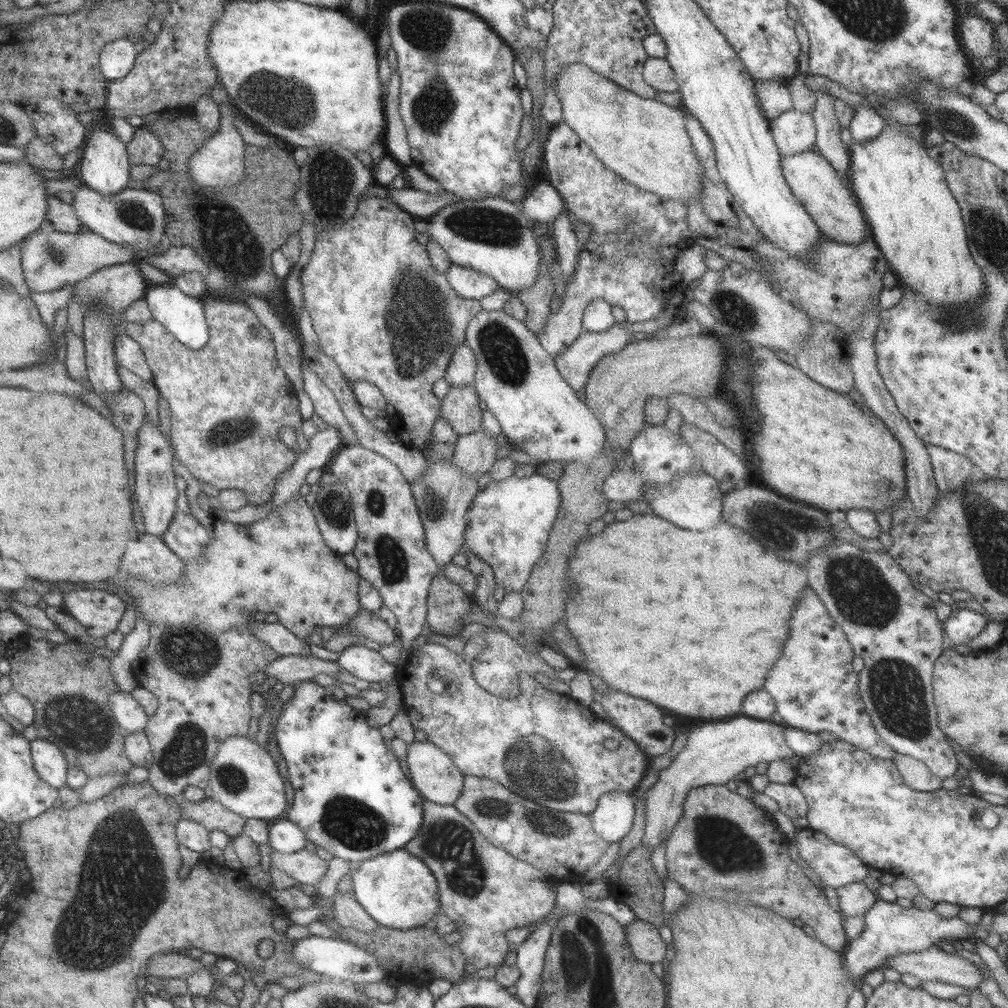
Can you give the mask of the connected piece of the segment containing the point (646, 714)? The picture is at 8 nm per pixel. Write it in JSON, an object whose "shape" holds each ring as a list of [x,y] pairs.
{"shape":[[[608,689],[607,693],[597,693],[593,691],[593,701],[598,702],[607,714],[607,720],[611,726],[615,726],[623,732],[634,744],[649,758],[663,755],[671,747],[676,731],[673,726],[663,724],[662,718],[666,714],[661,707],[627,693]]]}

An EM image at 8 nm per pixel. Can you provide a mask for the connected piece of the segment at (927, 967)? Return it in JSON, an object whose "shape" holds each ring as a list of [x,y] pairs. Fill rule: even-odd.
{"shape":[[[943,945],[891,955],[885,959],[884,966],[899,974],[915,976],[923,982],[937,980],[945,984],[962,986],[968,990],[979,988],[981,982],[981,970],[973,962]]]}

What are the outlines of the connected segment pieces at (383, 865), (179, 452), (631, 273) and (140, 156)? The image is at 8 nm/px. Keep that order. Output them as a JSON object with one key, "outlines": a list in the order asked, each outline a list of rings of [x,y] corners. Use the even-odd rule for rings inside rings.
{"outlines":[[[[397,849],[362,860],[360,864],[356,871],[351,872],[350,881],[353,889],[350,894],[371,918],[375,918],[378,925],[397,930],[431,925],[435,914],[440,912],[439,893],[435,878],[421,860],[407,853],[405,849]]],[[[209,296],[202,297],[201,301],[209,340],[205,346],[197,350],[191,350],[181,344],[155,320],[144,324],[124,321],[123,333],[142,348],[146,363],[152,372],[152,383],[159,396],[167,401],[169,437],[175,458],[199,482],[211,484],[218,491],[241,490],[247,496],[247,505],[259,506],[271,500],[275,476],[289,470],[289,466],[297,460],[297,456],[305,452],[309,446],[308,440],[301,435],[302,423],[296,390],[277,362],[270,333],[259,323],[249,307],[244,303],[223,301]],[[281,426],[290,426],[295,433],[297,442],[295,452],[279,441],[277,434]]],[[[563,121],[550,127],[542,148],[542,162],[545,163],[549,176],[547,182],[561,195],[563,206],[568,213],[577,221],[587,223],[590,229],[587,242],[579,250],[577,267],[571,281],[564,288],[559,309],[555,314],[549,313],[545,325],[536,334],[543,350],[553,359],[567,350],[583,332],[582,314],[585,305],[593,298],[622,308],[628,323],[651,321],[663,316],[673,292],[680,289],[678,282],[673,279],[675,259],[693,240],[687,226],[688,210],[681,200],[662,200],[657,194],[641,190],[619,178],[615,172],[611,172],[597,160],[591,149]]],[[[138,129],[133,132],[131,142],[126,144],[126,153],[130,166],[133,166],[133,164],[148,164],[149,167],[152,167],[161,160],[163,146],[153,132]]]]}

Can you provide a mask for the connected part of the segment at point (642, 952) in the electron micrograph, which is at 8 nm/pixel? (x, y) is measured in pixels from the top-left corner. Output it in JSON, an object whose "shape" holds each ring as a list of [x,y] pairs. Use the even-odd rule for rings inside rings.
{"shape":[[[634,919],[633,922],[623,925],[623,930],[627,947],[641,962],[664,963],[664,954],[668,946],[661,939],[656,927],[648,922]]]}

